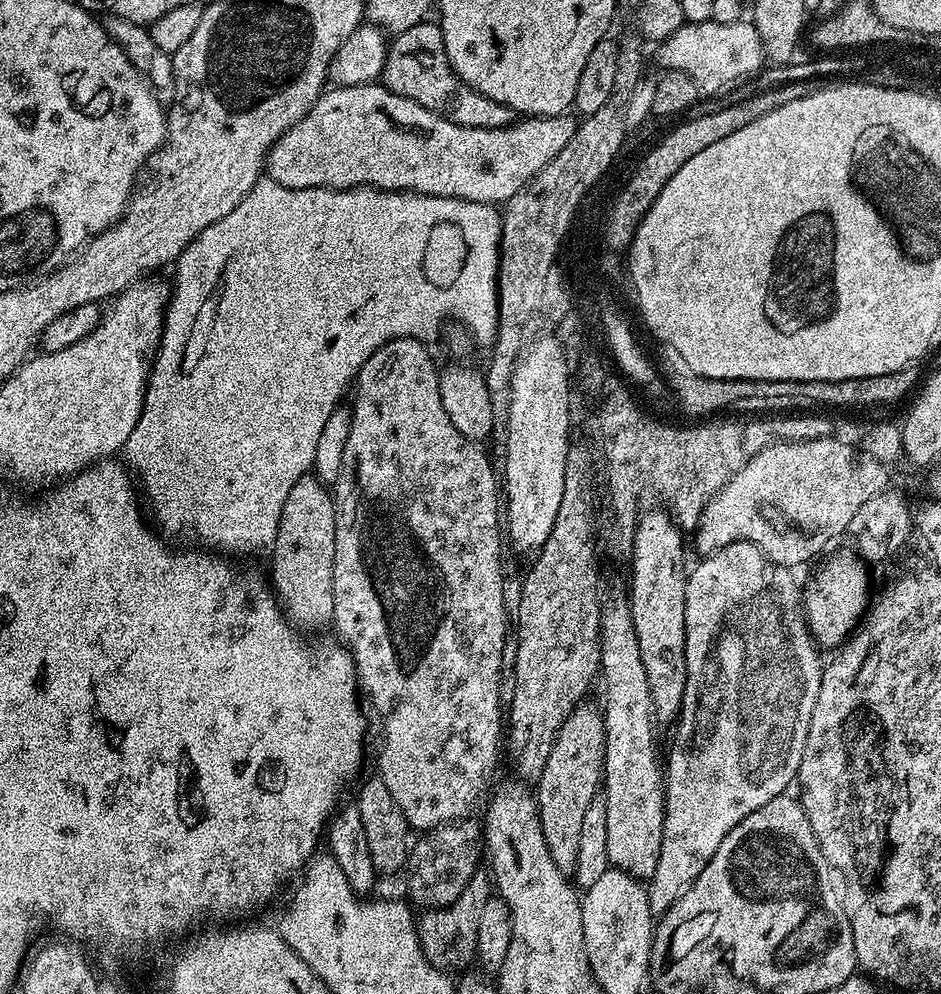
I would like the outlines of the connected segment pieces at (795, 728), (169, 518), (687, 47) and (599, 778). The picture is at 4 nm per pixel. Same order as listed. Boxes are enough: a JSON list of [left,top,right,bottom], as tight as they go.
[[646,540,822,918],[122,178,501,553],[658,19,766,94],[534,702,604,874]]

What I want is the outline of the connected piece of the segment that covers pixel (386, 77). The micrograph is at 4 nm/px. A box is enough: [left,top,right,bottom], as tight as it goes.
[382,23,514,128]

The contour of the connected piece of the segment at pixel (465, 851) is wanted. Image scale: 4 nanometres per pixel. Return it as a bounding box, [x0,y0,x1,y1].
[406,819,484,907]

